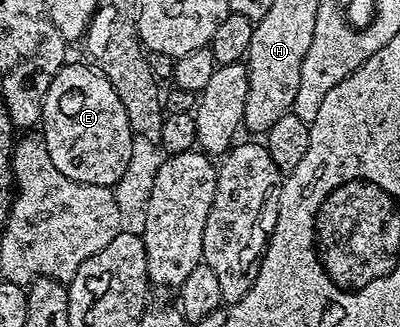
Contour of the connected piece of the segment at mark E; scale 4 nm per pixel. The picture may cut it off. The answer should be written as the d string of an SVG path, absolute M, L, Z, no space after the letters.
M67 62L48 85L40 124L40 138L48 145L52 165L84 185L113 188L124 175L131 160L134 131L124 113L116 89L93 66Z

